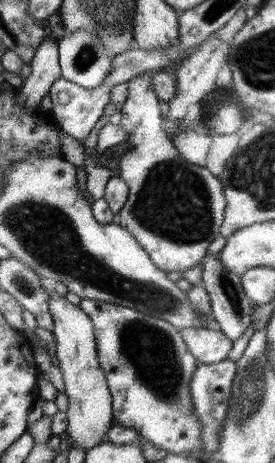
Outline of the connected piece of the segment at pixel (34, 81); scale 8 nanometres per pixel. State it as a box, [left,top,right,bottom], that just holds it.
[17,31,62,109]

